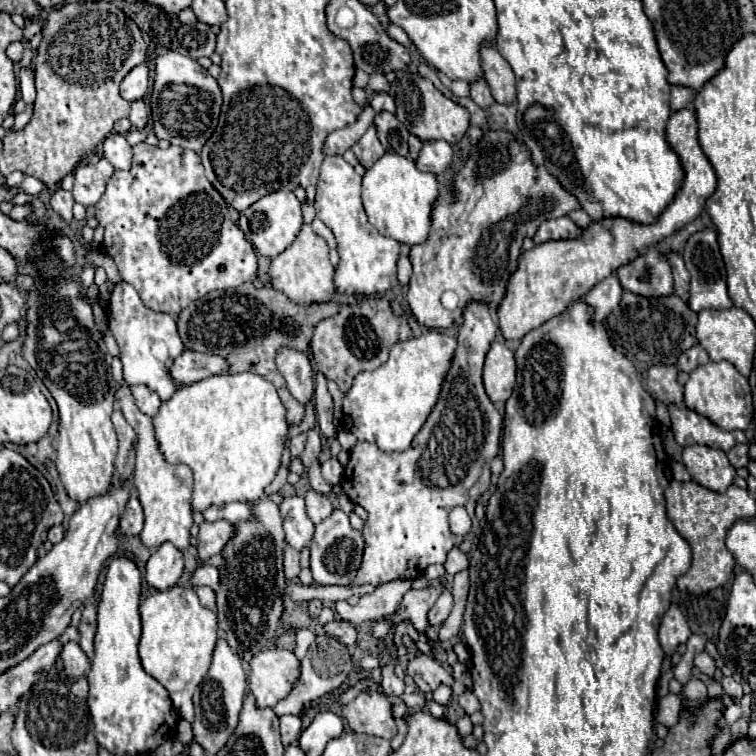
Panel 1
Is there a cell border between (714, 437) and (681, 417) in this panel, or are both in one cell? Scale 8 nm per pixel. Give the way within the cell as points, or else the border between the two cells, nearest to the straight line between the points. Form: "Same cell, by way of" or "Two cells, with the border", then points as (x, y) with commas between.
Same cell, by way of (703, 439)

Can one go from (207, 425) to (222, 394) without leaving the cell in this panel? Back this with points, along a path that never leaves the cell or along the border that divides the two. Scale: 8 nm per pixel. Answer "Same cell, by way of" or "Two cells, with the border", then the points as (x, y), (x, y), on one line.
Same cell, by way of (214, 409)

